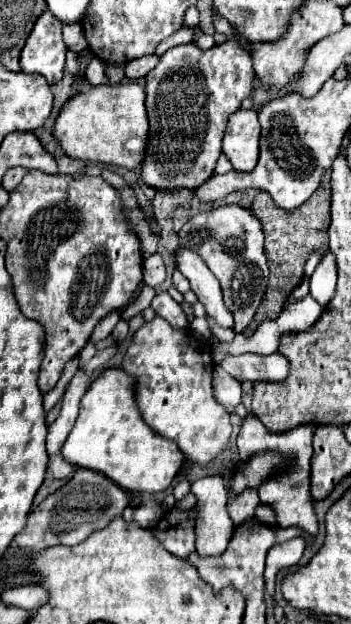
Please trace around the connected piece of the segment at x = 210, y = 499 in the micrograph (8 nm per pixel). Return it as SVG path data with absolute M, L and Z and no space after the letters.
M221 474L195 480L191 492L197 496L199 520L197 520L197 554L199 556L219 556L225 552L233 522L225 510L227 488Z

